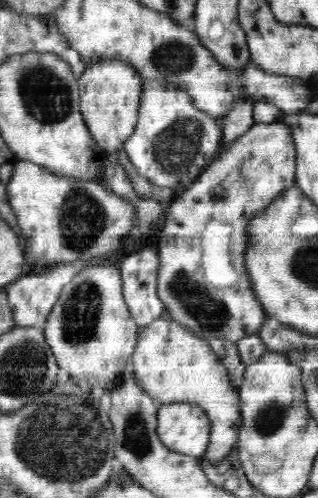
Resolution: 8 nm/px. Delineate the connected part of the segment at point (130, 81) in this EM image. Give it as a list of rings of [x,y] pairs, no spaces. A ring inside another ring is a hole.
[[[98,60],[87,64],[77,80],[80,86],[80,111],[97,149],[106,159],[108,152],[119,150],[133,134],[144,79],[132,64],[124,60]]]

